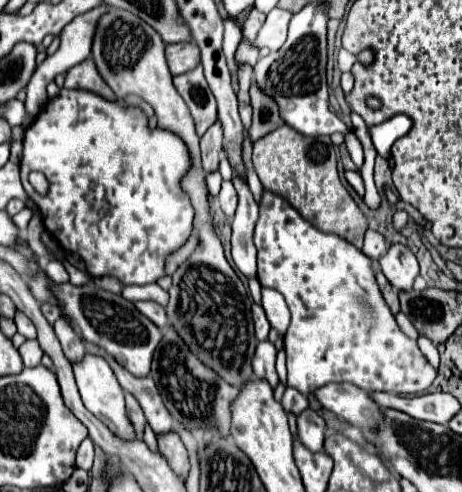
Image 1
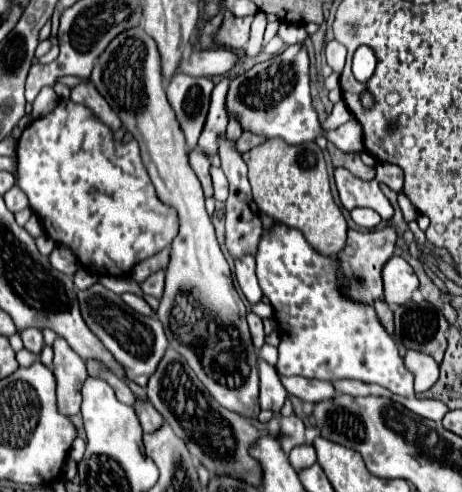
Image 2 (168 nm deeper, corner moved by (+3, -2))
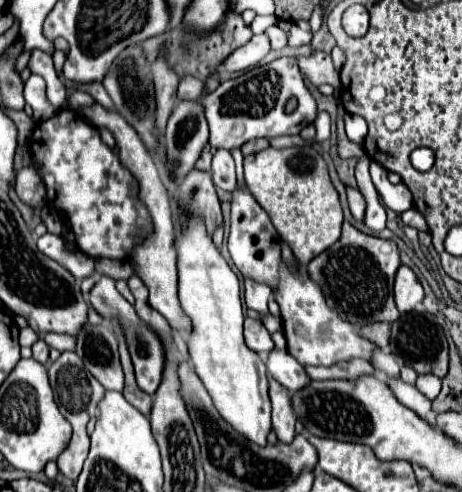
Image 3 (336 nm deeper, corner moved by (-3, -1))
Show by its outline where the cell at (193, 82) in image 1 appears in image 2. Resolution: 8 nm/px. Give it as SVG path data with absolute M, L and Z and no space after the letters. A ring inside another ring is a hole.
M172 77L166 87L168 101L184 129L188 149L194 149L204 129L212 89L214 83L208 77Z

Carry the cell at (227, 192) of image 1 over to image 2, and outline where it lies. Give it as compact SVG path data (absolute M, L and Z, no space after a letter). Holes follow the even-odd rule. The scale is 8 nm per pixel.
M212 167L210 173L212 173L212 181L214 181L214 199L224 203L228 199L228 181L226 181L222 169Z

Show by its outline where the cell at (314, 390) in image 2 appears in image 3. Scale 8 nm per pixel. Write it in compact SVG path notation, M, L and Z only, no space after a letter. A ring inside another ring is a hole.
M288 350L268 352L266 368L268 368L268 374L276 382L280 382L284 388L288 388L290 392L296 392L298 388L304 388L304 384L308 382L308 376L306 376L304 368L298 364L298 360L294 360L294 356L288 354Z

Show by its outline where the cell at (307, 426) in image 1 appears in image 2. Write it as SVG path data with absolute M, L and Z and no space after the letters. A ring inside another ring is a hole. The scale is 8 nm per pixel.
M308 443L298 445L296 449L290 451L290 463L292 463L292 467L296 471L304 469L304 467L308 467L312 463L316 463L316 449L312 445L308 445Z

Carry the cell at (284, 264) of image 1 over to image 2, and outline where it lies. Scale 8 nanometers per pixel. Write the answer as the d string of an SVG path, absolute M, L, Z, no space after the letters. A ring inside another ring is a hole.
M282 223L264 229L256 251L256 277L276 311L274 317L282 331L276 363L278 373L330 383L356 379L376 383L396 395L412 397L414 373L406 369L394 339L376 317L372 305L344 299L338 287L338 273L338 257L318 253L304 239L300 229Z

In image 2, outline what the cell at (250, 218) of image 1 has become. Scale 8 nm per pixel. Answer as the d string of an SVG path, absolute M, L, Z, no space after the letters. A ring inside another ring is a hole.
M244 255L240 259L234 259L234 273L236 273L238 285L240 285L242 293L246 295L246 299L250 303L258 303L262 299L262 289L258 285L256 273L254 273L254 257Z

